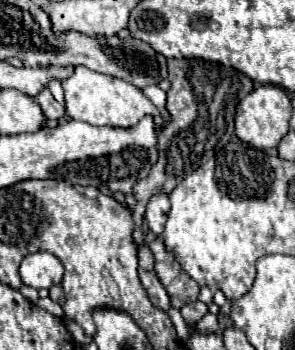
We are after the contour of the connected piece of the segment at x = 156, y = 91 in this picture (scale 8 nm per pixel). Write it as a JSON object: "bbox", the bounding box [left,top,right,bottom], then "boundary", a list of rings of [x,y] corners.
{"bbox":[144,86,170,120],"boundary":[[[148,86],[148,88],[144,88],[144,94],[146,94],[146,96],[152,100],[152,104],[158,108],[160,116],[162,116],[164,120],[170,120],[168,110],[166,110],[166,92],[164,92],[160,86]]]}

